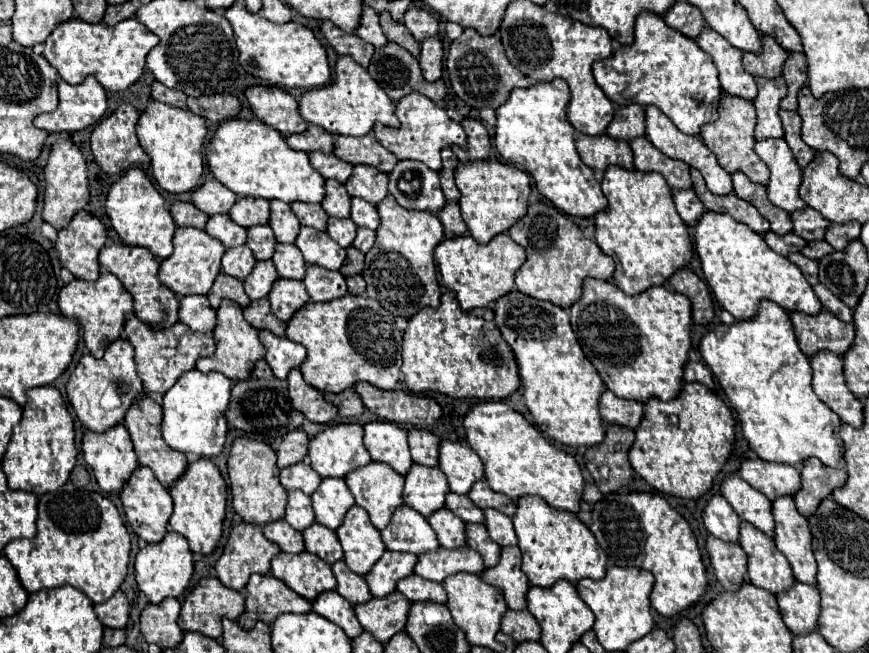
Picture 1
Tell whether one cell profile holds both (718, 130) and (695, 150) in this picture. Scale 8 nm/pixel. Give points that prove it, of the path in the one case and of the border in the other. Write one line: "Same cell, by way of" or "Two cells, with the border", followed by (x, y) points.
Two cells, with the border (699, 137), (699, 139), (702, 139), (702, 142), (716, 155), (718, 164), (720, 164), (720, 166), (726, 172), (728, 172), (728, 174), (731, 175)

